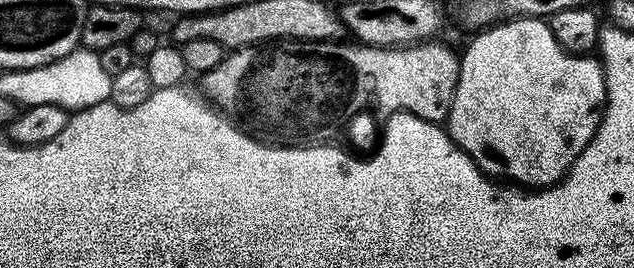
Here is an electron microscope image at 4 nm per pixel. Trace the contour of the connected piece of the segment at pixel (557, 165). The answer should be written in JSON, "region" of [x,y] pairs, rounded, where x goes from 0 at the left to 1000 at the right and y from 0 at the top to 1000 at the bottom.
{"region":[[[817,63],[808,78],[789,78],[748,127],[743,172],[729,187],[724,235],[724,306],[721,340],[715,354],[715,399],[708,414],[702,478],[710,511],[752,608],[752,623],[776,668],[798,668],[819,698],[836,698],[842,709],[861,705],[864,690],[875,690],[904,623],[910,578],[923,563],[929,519],[942,489],[951,440],[951,399],[957,384],[957,291],[951,284],[950,239],[937,209],[894,198],[882,172],[879,146],[872,146],[872,116],[861,75],[849,63]]]}

